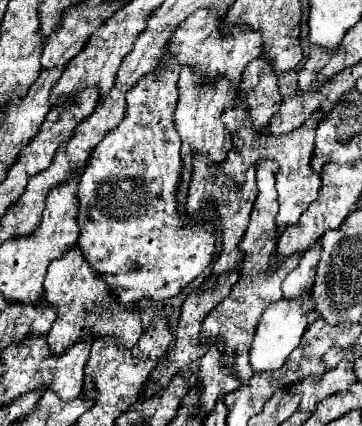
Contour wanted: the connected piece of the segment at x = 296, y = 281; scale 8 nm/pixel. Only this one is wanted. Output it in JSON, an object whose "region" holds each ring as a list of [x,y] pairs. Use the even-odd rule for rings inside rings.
{"region":[[[316,242],[316,246],[312,246],[308,252],[302,254],[298,268],[294,268],[282,284],[282,292],[284,292],[286,300],[300,298],[302,292],[306,290],[306,286],[314,284],[320,254],[322,254],[322,242]]]}

